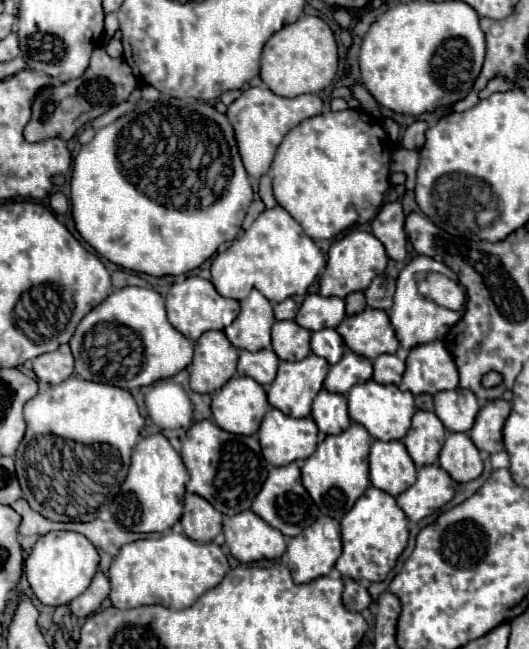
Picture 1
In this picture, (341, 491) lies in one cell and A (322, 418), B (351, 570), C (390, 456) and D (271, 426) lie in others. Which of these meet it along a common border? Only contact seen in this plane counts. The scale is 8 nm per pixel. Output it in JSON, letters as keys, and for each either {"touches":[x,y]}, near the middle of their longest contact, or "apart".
{"A":{"touches":[340,433]},"B":{"touches":[354,503]},"C":{"touches":[368,462]},"D":{"touches":[311,454]}}

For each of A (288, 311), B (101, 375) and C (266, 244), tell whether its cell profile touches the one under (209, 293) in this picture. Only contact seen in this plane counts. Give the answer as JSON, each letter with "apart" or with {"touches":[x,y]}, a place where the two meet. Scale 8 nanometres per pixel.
{"A":"apart","B":{"touches":[172,324]},"C":{"touches":[221,294]}}

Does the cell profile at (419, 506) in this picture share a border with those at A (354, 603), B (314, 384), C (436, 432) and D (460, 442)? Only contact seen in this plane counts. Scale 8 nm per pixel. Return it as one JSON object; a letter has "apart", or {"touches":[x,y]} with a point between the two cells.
{"A":"apart","B":"apart","C":{"touches":[427,464]},"D":{"touches":[446,472]}}

